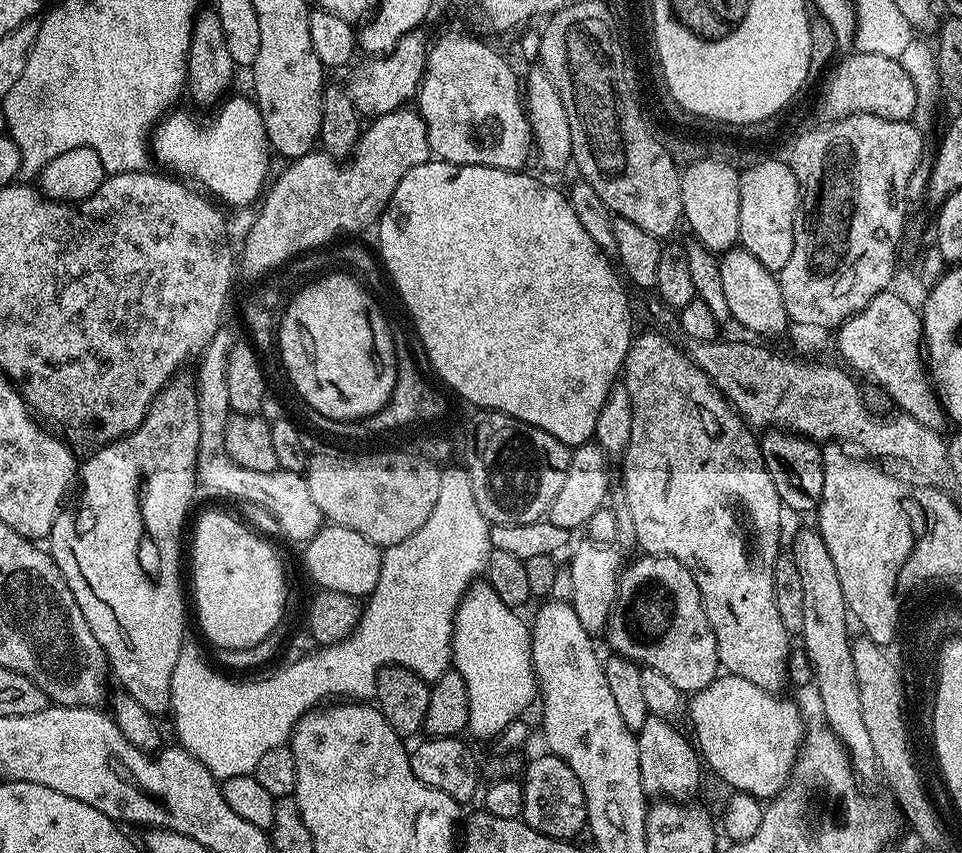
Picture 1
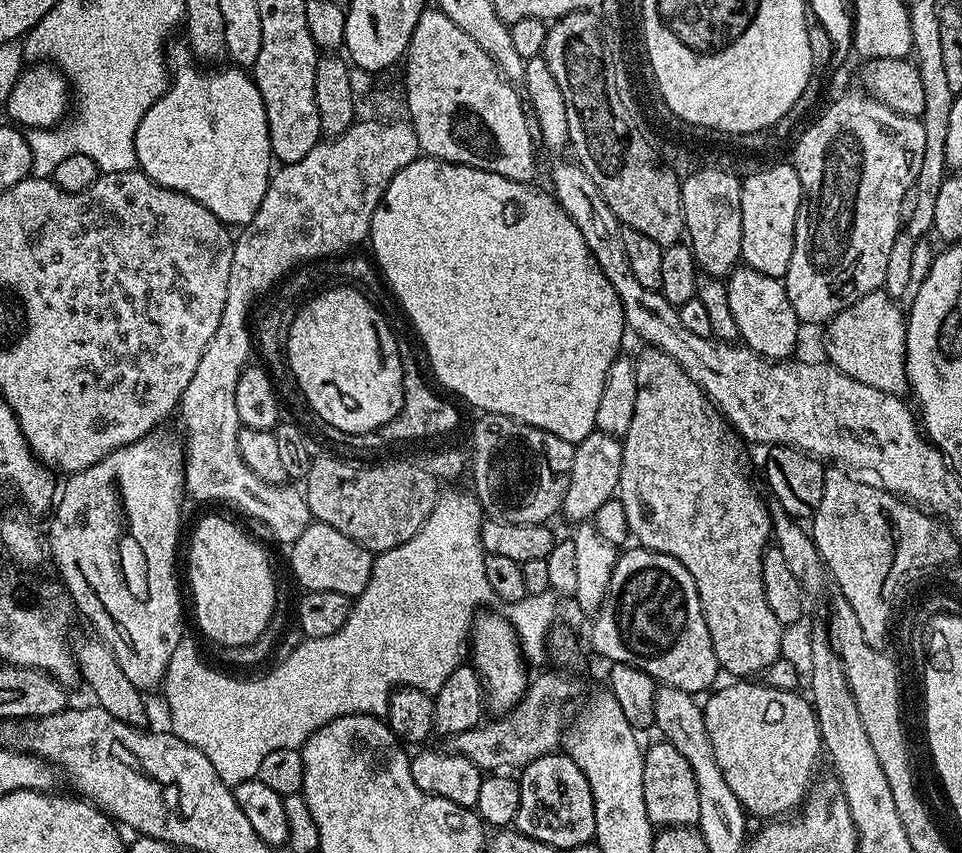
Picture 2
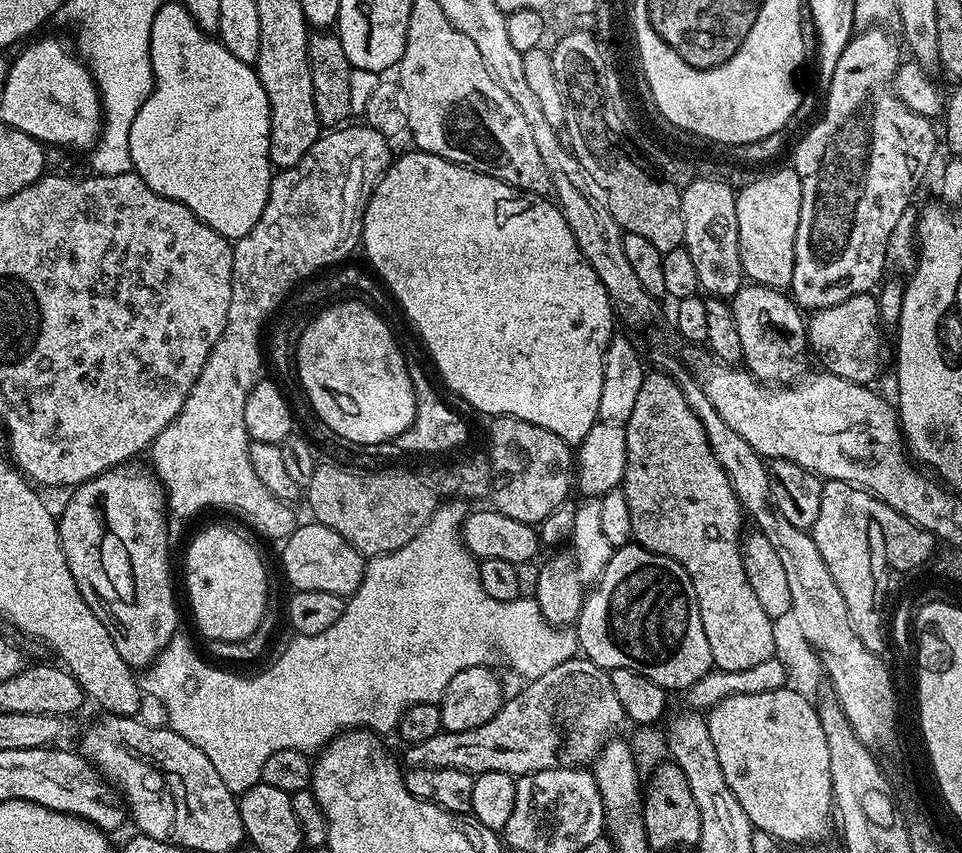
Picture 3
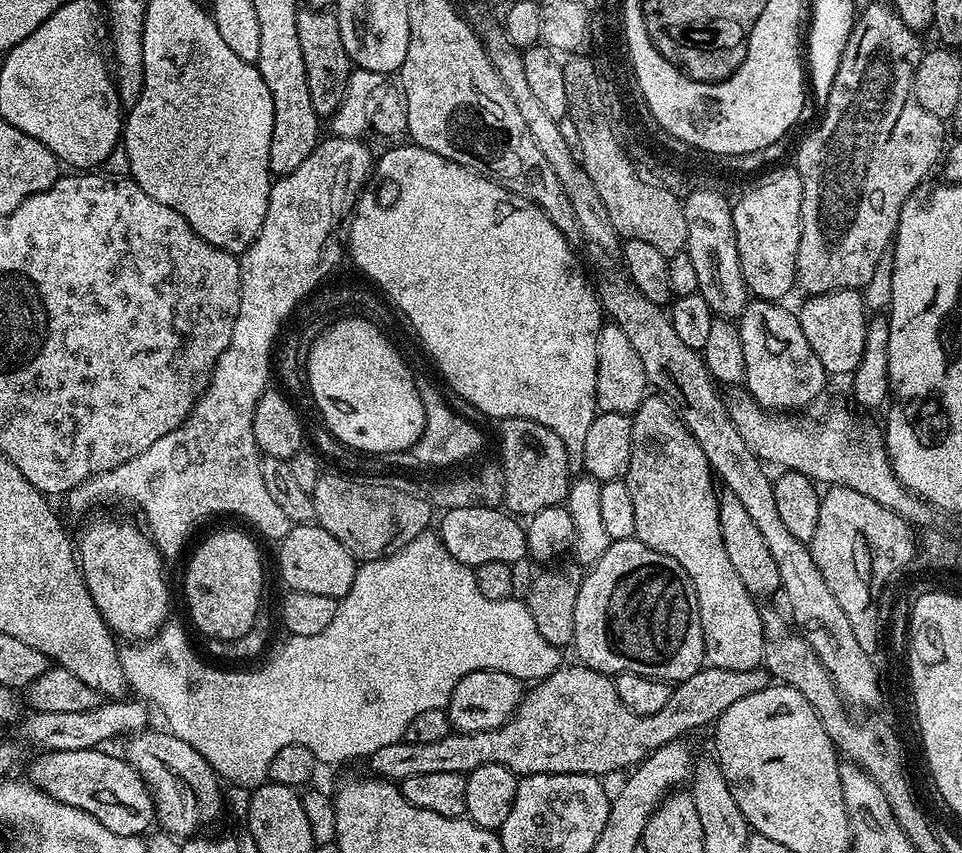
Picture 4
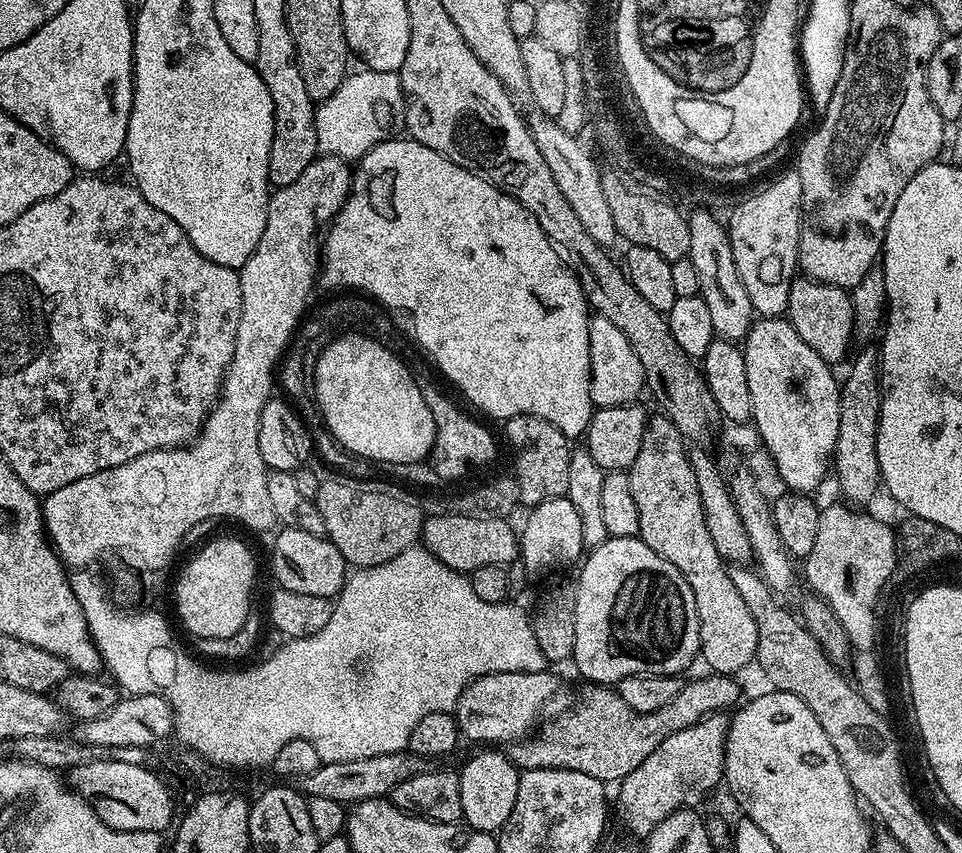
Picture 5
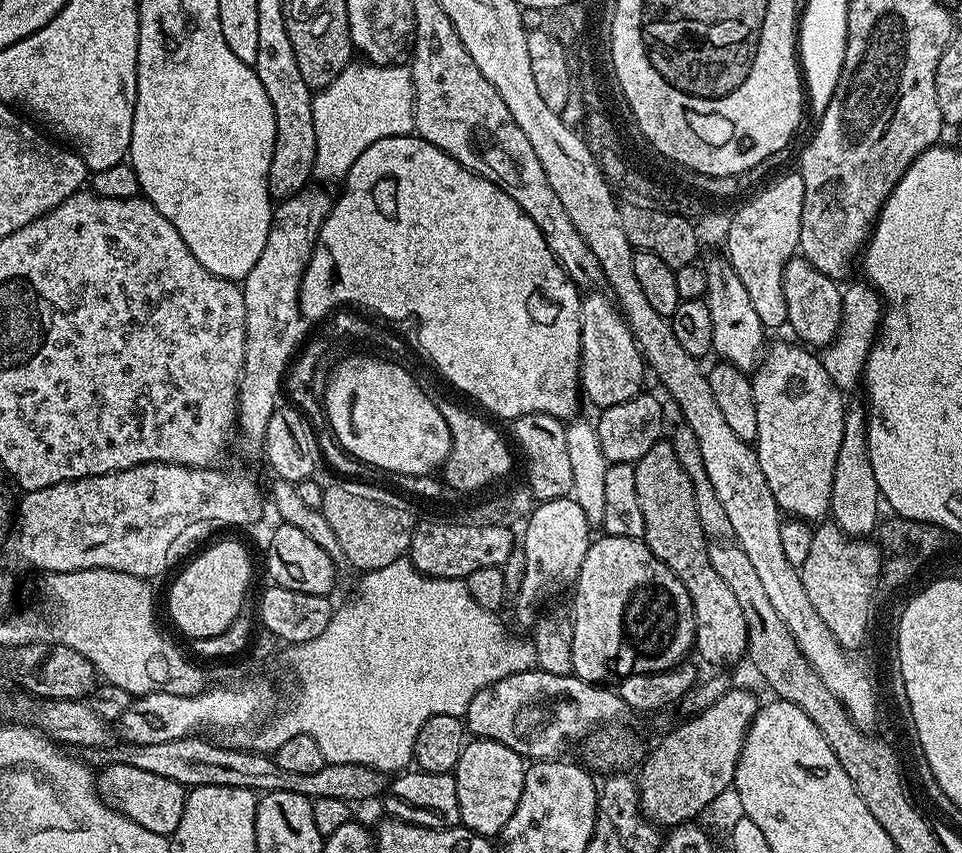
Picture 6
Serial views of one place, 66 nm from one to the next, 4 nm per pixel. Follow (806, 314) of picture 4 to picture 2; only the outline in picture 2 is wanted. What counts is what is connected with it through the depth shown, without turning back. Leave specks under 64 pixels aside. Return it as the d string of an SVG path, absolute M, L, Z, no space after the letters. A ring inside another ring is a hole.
M877 290L858 298L858 302L839 312L823 329L827 363L858 382L866 382L866 386L874 386L874 390L903 397L909 391L906 374L908 325L900 306L883 290Z

